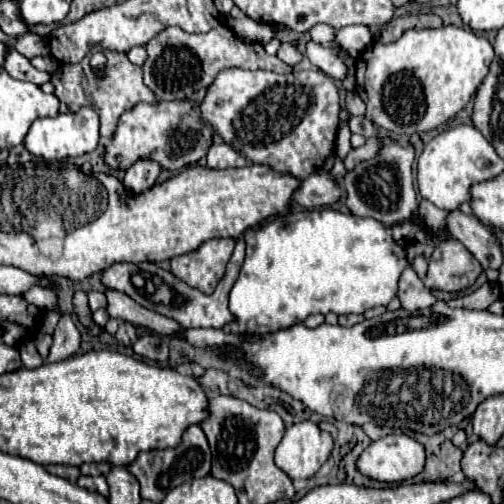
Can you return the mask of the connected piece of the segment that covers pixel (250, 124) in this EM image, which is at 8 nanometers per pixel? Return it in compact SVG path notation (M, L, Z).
M225 68L215 76L201 100L201 116L215 128L225 144L231 144L253 164L265 164L279 174L291 174L305 180L311 172L323 168L325 160L335 154L335 138L339 126L339 92L333 80L321 70L295 70L287 76L265 70Z

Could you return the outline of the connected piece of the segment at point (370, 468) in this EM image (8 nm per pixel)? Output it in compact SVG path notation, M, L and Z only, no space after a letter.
M405 434L383 436L363 450L357 468L373 480L399 484L415 478L425 468L425 448Z

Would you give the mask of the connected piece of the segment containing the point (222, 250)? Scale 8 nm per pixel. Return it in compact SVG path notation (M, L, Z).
M207 240L199 250L171 260L171 274L187 286L211 294L225 274L225 264L233 254L235 240Z

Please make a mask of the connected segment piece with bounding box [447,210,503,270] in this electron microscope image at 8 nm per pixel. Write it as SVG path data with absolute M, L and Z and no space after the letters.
M451 212L447 218L447 232L463 242L467 250L487 268L499 268L503 264L503 252L499 248L499 238L487 226L483 226L475 216Z

